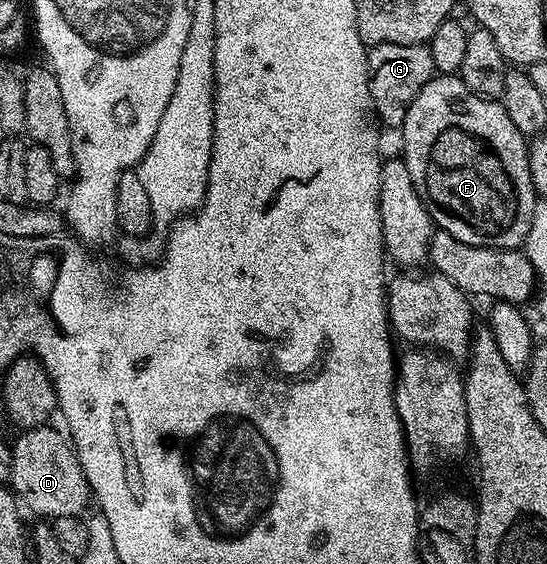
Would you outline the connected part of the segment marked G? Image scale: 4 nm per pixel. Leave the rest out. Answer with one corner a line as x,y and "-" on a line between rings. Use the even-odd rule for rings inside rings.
380,44
369,51
368,65
370,67
370,95
374,101
374,111
378,113
381,125
383,127
401,127
404,116
408,112
412,100
420,92
420,88
424,88
424,84
428,84
428,80
435,77
436,71
429,45

